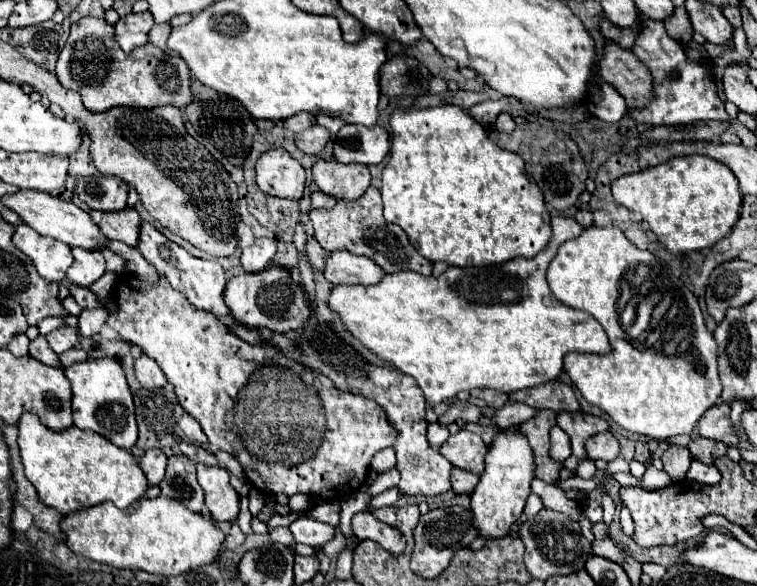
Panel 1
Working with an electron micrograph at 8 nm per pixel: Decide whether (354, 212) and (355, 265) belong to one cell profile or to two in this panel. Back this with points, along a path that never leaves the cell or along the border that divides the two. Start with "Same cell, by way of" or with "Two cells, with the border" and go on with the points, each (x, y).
Two cells, with the border (328, 254), (334, 252), (334, 250), (349, 250), (352, 254), (371, 258), (378, 266), (382, 267), (385, 273)

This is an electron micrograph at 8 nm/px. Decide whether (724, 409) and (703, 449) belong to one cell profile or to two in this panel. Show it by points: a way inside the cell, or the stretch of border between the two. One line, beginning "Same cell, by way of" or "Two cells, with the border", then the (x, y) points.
Two cells, with the border (697, 435), (702, 438), (723, 442), (724, 444), (726, 444), (727, 447), (729, 447)

